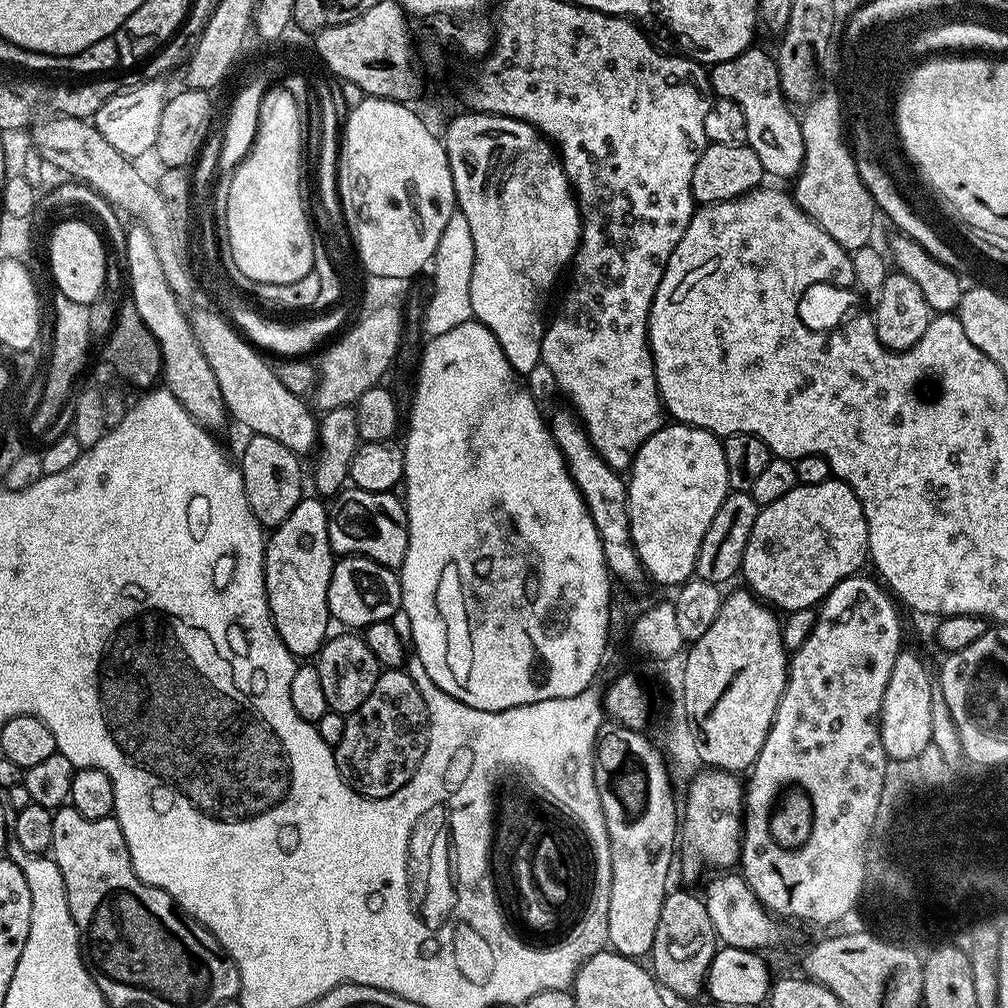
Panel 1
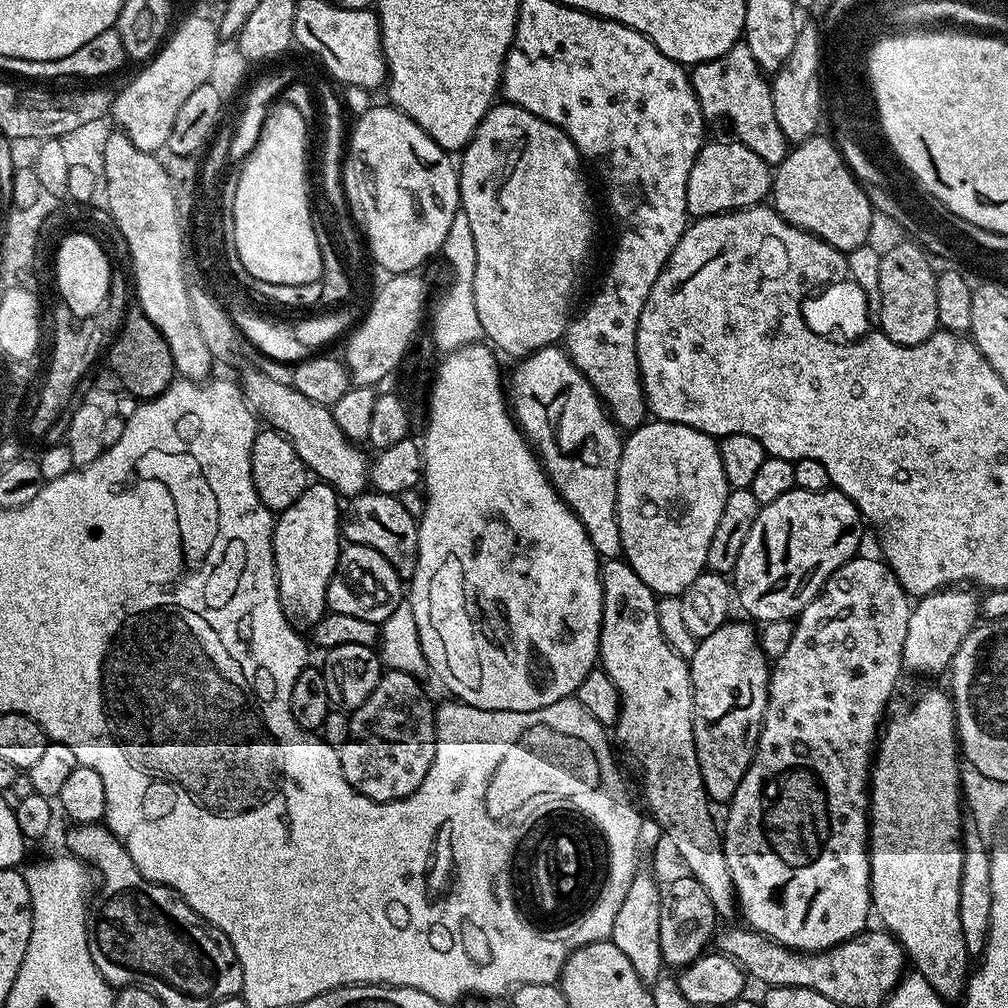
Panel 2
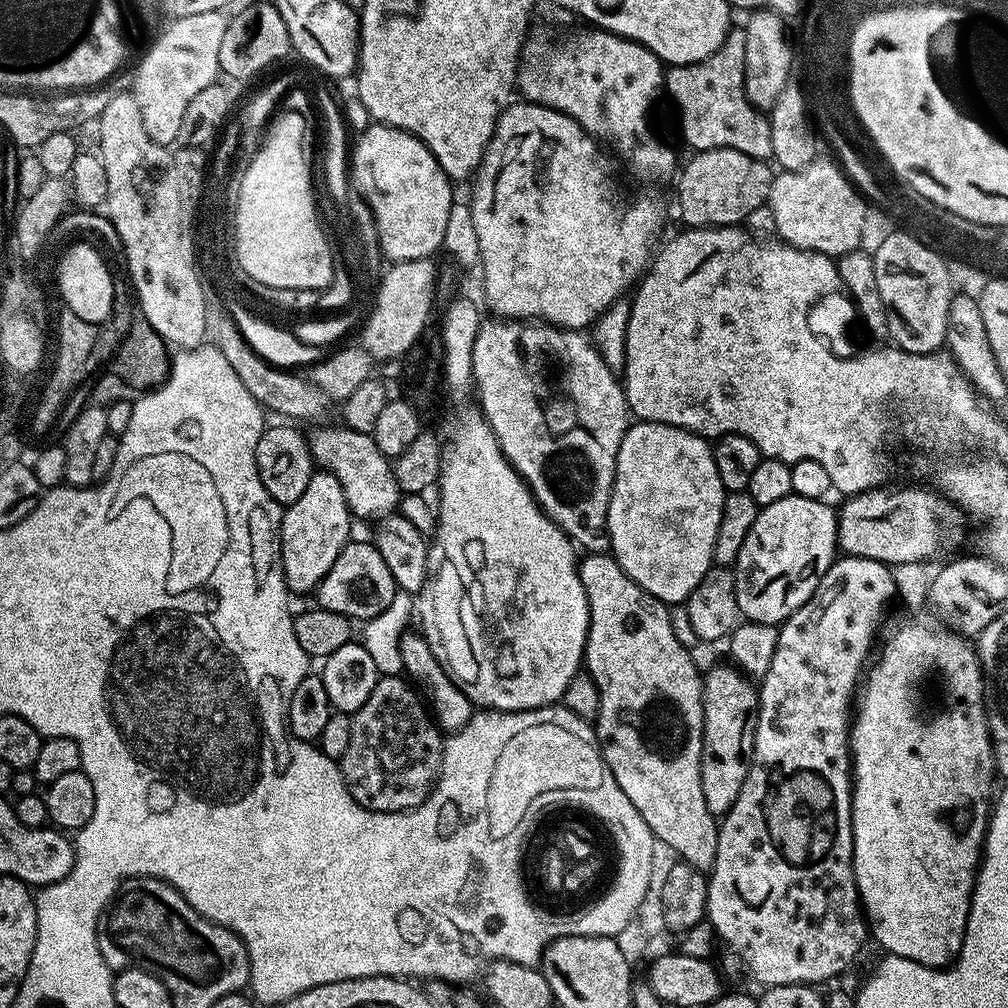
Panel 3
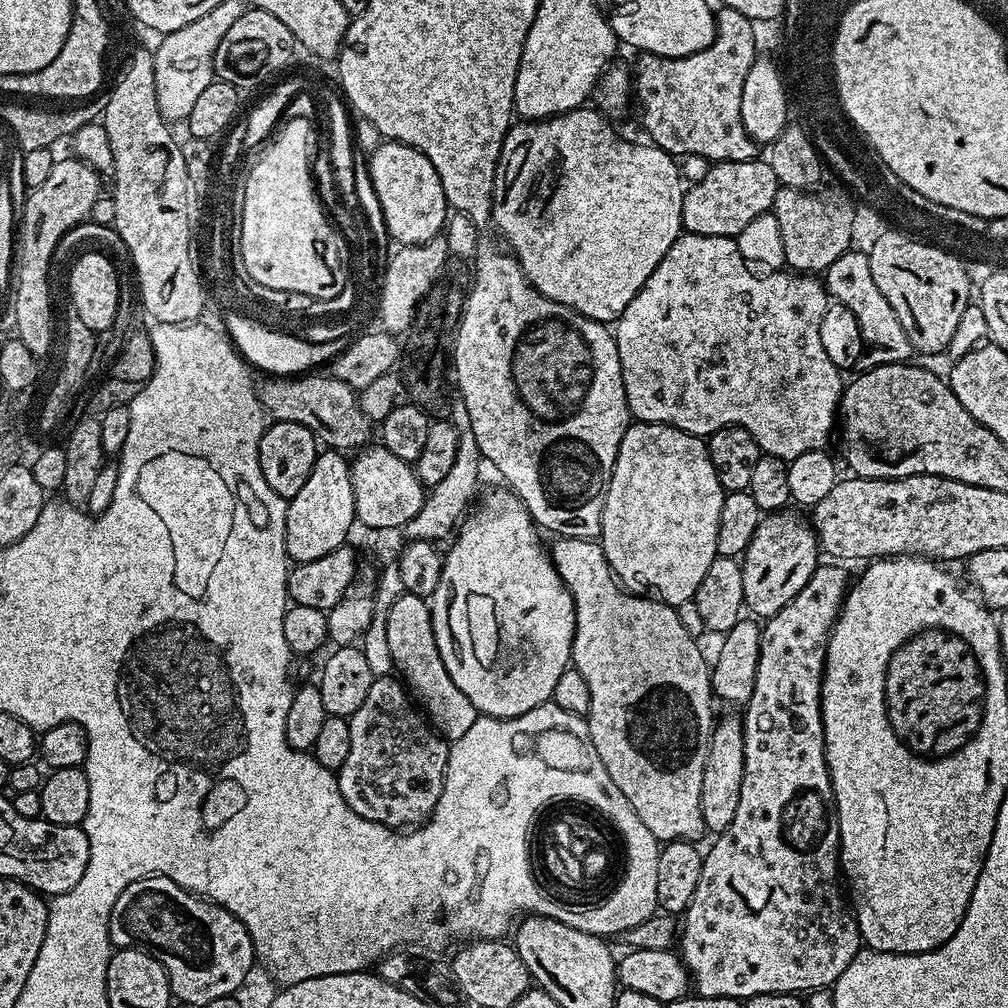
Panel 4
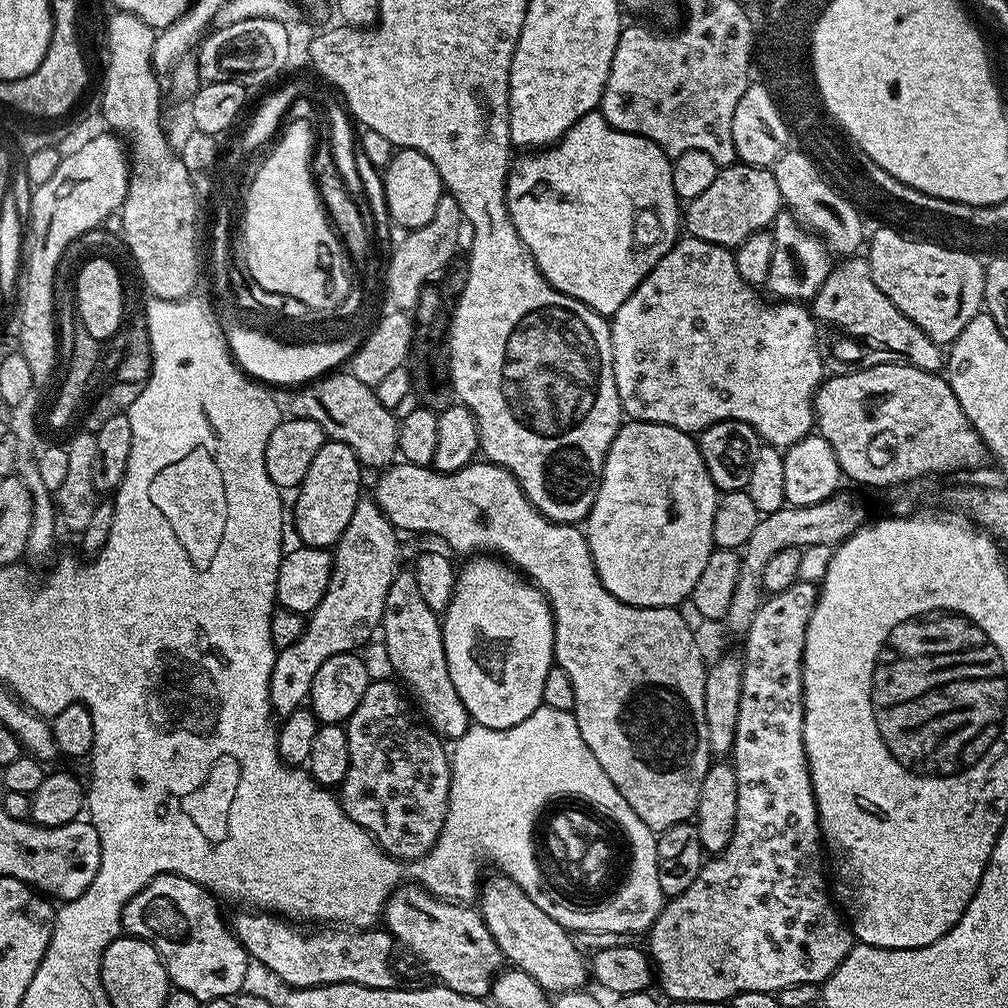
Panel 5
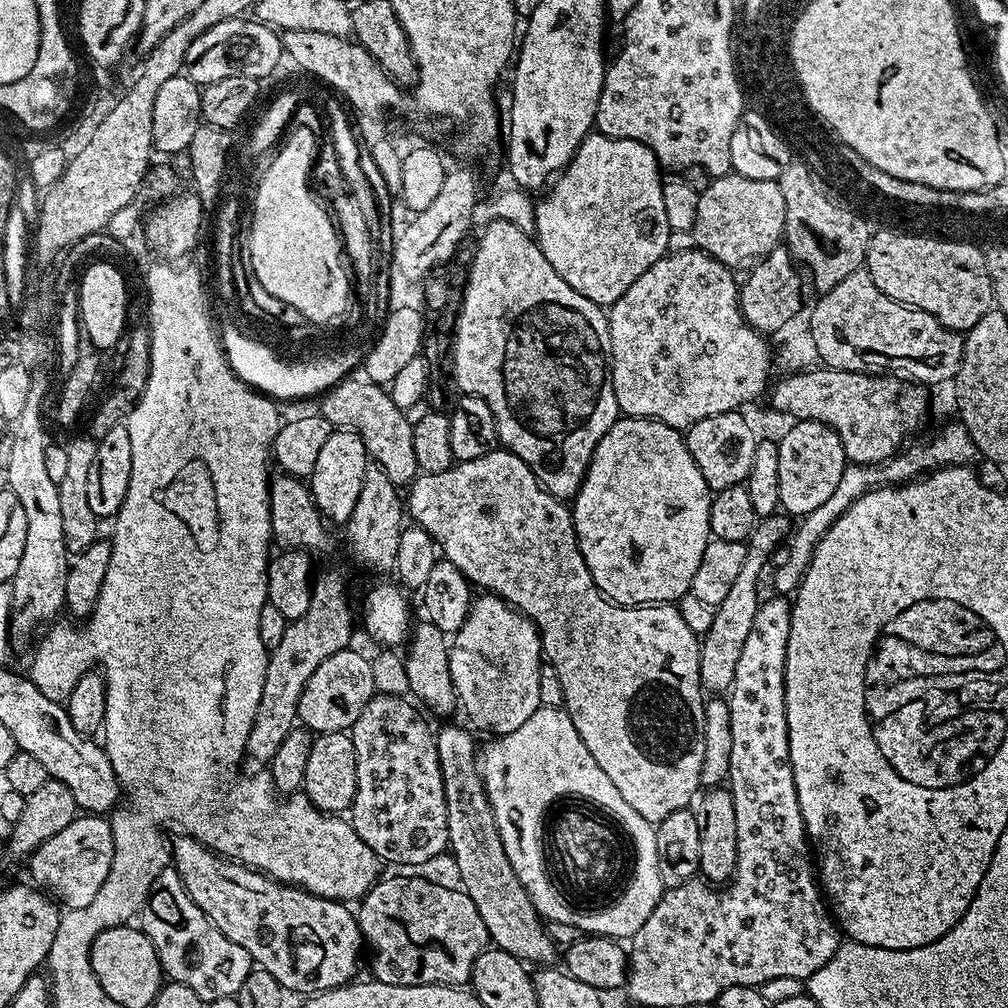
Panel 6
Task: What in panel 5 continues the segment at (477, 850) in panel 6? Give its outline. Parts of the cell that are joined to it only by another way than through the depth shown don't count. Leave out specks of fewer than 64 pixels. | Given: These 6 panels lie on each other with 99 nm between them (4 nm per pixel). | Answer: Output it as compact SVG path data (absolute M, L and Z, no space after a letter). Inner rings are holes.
M495 874L483 881L478 892L478 911L483 916L494 942L502 950L505 961L513 969L530 974L549 994L575 992L585 987L584 979L589 979L590 968L573 933L557 920L550 918L546 910L538 907L509 876Z

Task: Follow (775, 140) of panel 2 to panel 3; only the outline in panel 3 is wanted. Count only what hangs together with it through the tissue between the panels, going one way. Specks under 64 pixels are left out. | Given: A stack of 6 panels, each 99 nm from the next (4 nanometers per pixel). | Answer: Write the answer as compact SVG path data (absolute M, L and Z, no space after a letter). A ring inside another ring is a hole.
M736 26L728 36L702 62L673 64L665 71L664 90L667 99L672 99L680 115L680 132L686 143L696 152L715 148L742 150L750 158L768 162L772 160L770 126L768 117L755 108L746 96L744 67L746 66L746 34L743 27Z

